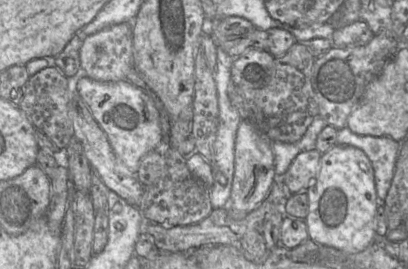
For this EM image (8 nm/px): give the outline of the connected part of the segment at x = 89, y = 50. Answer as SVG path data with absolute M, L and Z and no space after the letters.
M132 22L107 27L87 36L80 49L80 64L86 76L101 82L127 81L126 77L134 67Z

